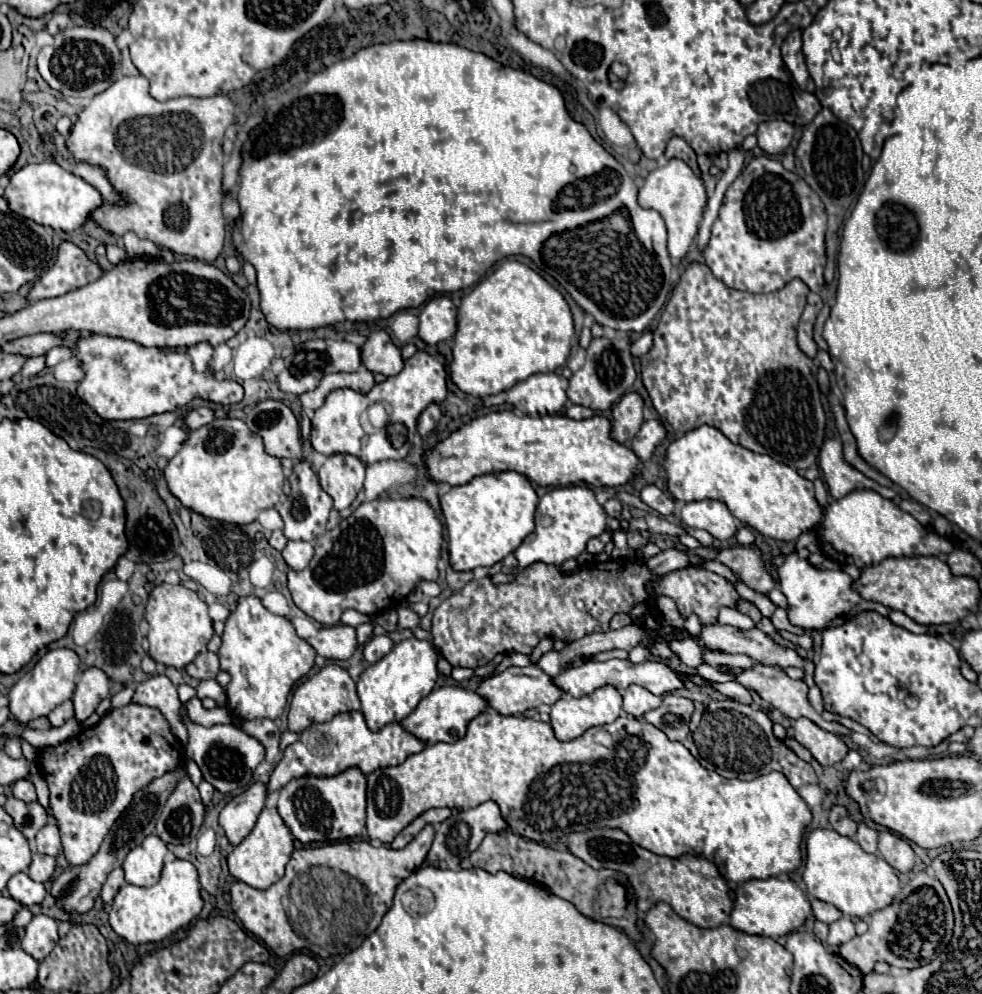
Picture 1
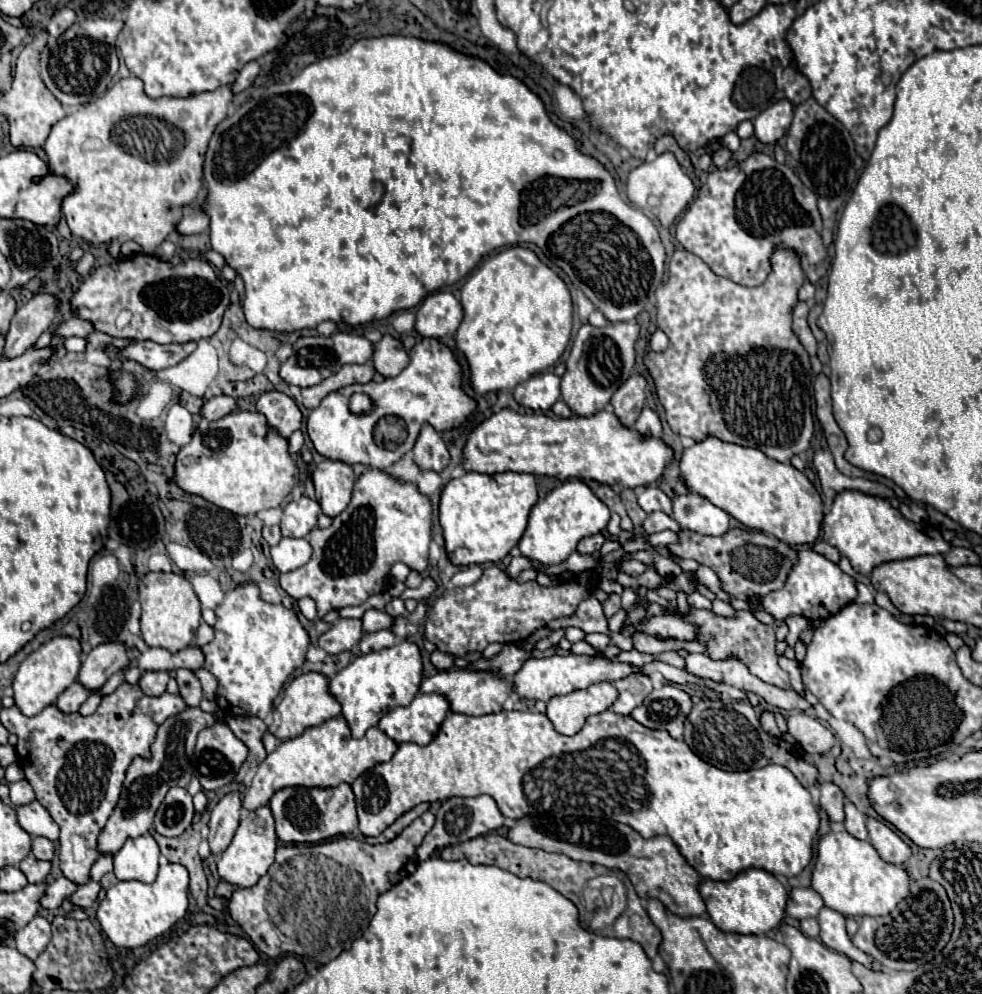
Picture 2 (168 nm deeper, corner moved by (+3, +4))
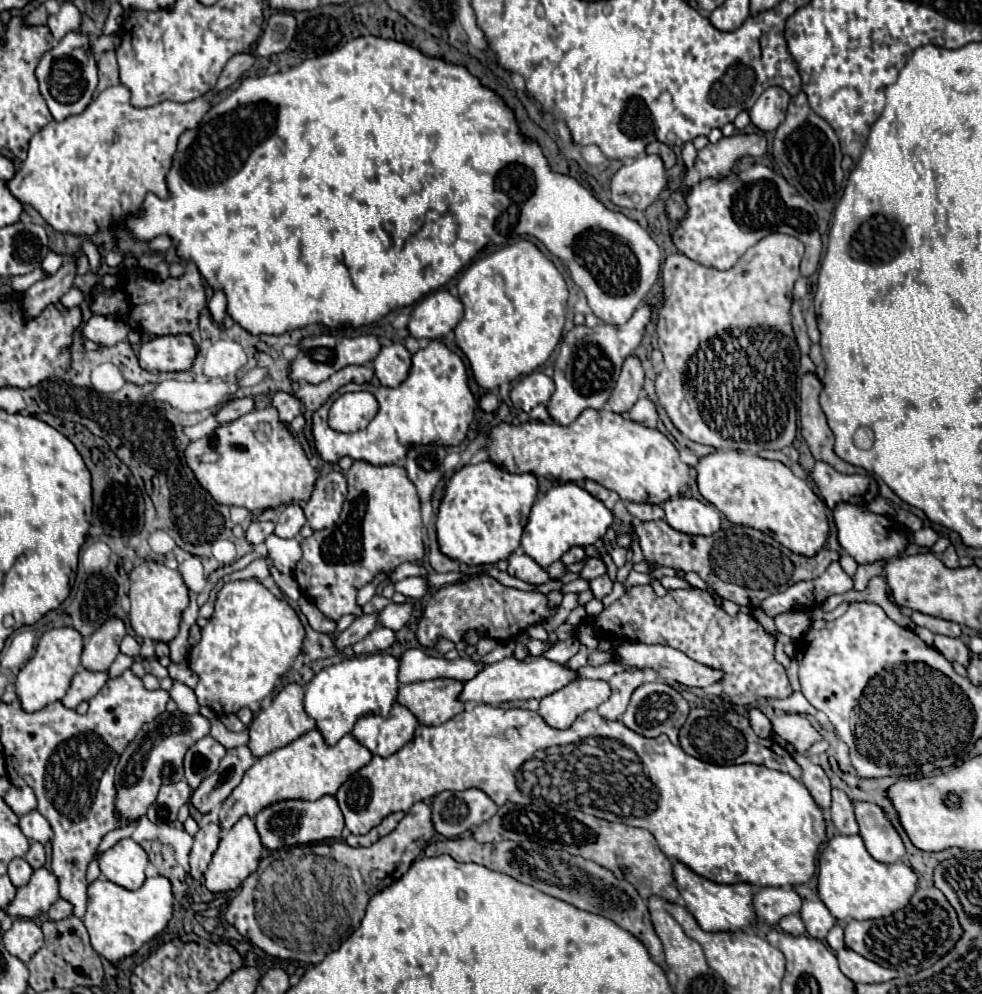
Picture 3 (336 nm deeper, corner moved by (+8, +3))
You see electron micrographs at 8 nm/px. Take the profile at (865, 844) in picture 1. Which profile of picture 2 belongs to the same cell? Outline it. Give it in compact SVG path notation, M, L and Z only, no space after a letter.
M846 800L844 802L844 826L846 826L846 832L852 834L854 838L858 840L868 840L868 830L866 830L866 816L850 802Z

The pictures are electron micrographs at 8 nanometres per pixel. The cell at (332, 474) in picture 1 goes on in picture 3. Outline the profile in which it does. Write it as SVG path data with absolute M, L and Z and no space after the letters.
M331 471L327 475L319 475L311 499L305 505L307 523L315 531L331 527L341 513L345 495L347 495L347 479L343 473Z

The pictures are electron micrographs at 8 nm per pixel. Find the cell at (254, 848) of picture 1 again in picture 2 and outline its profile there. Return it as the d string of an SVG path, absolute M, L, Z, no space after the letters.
M262 806L252 812L243 809L238 830L236 830L230 846L226 848L226 852L220 856L220 860L216 864L220 878L234 886L240 886L240 888L254 886L258 882L258 878L264 876L266 870L270 868L270 864L274 862L276 842L278 842L278 836L274 830L274 818L272 818L270 808Z

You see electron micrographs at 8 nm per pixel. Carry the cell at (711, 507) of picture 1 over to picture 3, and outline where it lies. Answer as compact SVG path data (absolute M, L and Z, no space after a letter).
M673 497L663 503L663 509L667 523L687 535L713 535L721 527L719 511L693 497Z

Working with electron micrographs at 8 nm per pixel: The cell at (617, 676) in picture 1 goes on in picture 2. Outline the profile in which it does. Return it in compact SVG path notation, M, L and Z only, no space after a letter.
M564 654L564 656L546 656L546 658L528 658L520 672L516 672L510 678L512 690L520 698L532 698L532 700L550 700L552 696L560 694L570 694L580 688L588 688L590 684L598 682L614 682L620 678L626 678L628 674L638 672L632 664L614 664L608 658L594 658L594 656L574 656L574 654Z

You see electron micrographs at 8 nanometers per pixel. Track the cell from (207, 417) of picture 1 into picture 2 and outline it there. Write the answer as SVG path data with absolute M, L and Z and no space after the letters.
M214 396L214 398L204 402L202 416L206 420L218 420L218 418L222 418L222 416L234 412L234 410L238 410L238 404L236 404L234 398L230 398L230 396Z

